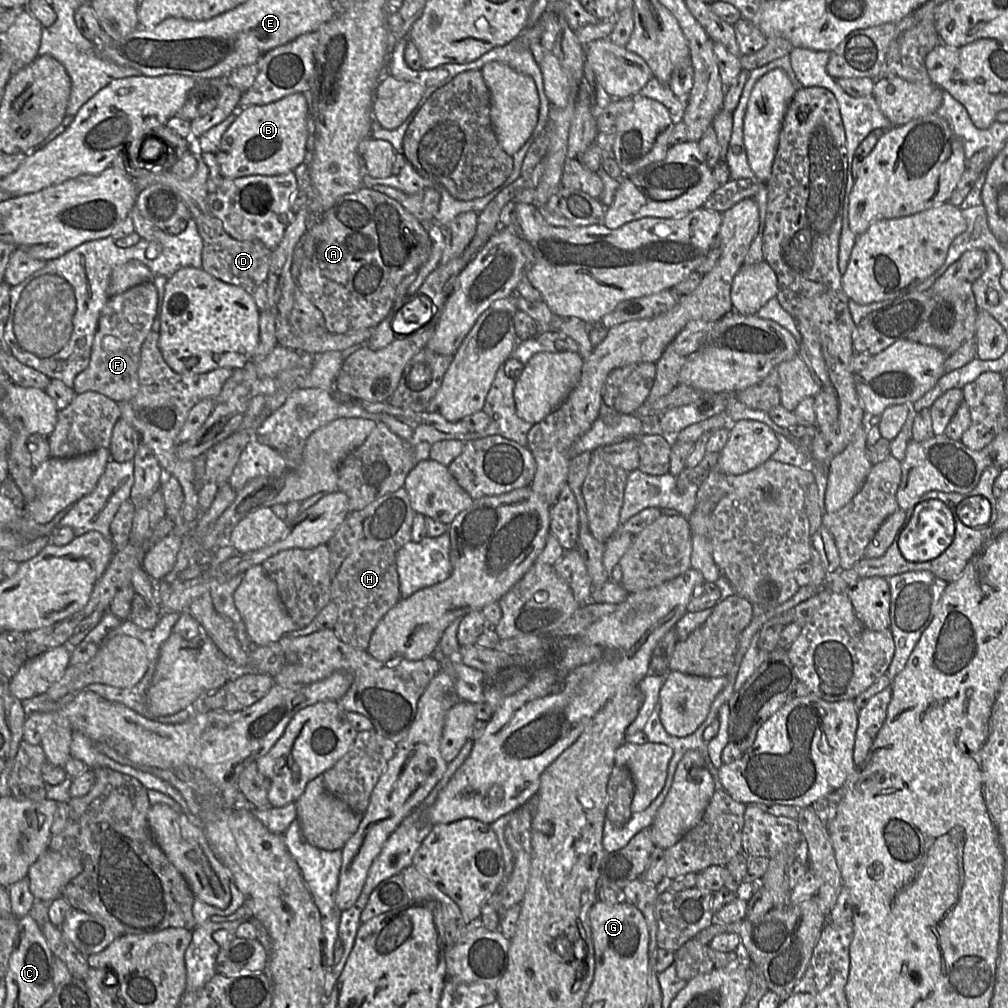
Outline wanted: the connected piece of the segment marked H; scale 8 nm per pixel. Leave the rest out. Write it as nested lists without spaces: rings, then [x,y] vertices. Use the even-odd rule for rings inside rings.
[[[400,488],[362,510],[350,512],[326,544],[330,554],[331,601],[338,608],[334,631],[349,646],[367,651],[377,624],[401,599],[396,553],[412,541],[415,514],[407,491]]]

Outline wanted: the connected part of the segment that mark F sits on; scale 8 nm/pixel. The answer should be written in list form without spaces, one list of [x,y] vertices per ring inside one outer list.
[[[152,282],[139,284],[108,298],[98,320],[89,365],[74,379],[72,389],[76,394],[94,391],[119,403],[137,393],[141,346],[151,331],[157,300],[157,289]]]

